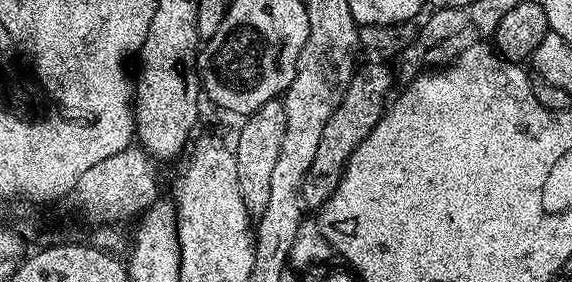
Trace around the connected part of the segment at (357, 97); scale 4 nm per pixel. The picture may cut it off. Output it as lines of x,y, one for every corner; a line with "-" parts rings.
363,65
354,72
351,83
347,83
347,91
343,91
343,99
339,99
339,107
331,111
331,119
327,119
327,127
323,127
323,136
319,138
319,151
315,151
309,176
301,184
301,204
306,210
320,210
321,205
337,189
349,156
359,143
363,143
363,139
367,139
367,135
373,133
373,128
378,125
381,114
387,108
389,88
393,81
395,82
390,66
388,69
385,65

